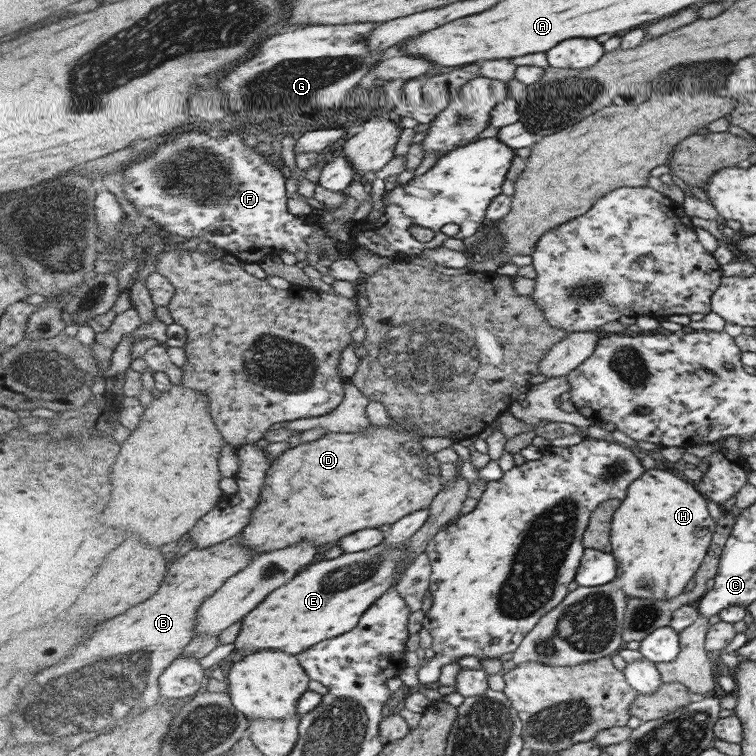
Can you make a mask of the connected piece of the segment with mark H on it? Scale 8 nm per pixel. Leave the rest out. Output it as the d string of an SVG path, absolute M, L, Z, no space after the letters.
M657 464L641 480L635 480L629 486L629 496L617 510L613 520L613 554L619 562L619 578L626 592L627 598L656 598L670 599L679 596L685 586L695 578L700 570L701 562L705 560L709 546L713 540L713 532L717 530L718 523L711 518L707 510L707 500L685 480L675 476L673 472L665 472L657 468Z

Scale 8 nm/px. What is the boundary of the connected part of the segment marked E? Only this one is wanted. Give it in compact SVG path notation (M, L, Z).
M385 540L376 547L364 550L358 553L343 553L335 560L323 560L313 566L309 566L293 584L285 584L285 588L279 588L261 604L261 608L255 608L245 616L243 628L240 629L237 640L234 643L234 650L241 656L251 656L257 654L259 650L265 648L275 648L285 654L299 655L313 646L324 643L324 640L337 638L351 632L361 620L361 617L367 612L373 604L377 602L386 592L392 590L400 582L402 577L402 558L408 552L407 541L403 541L394 548Z

